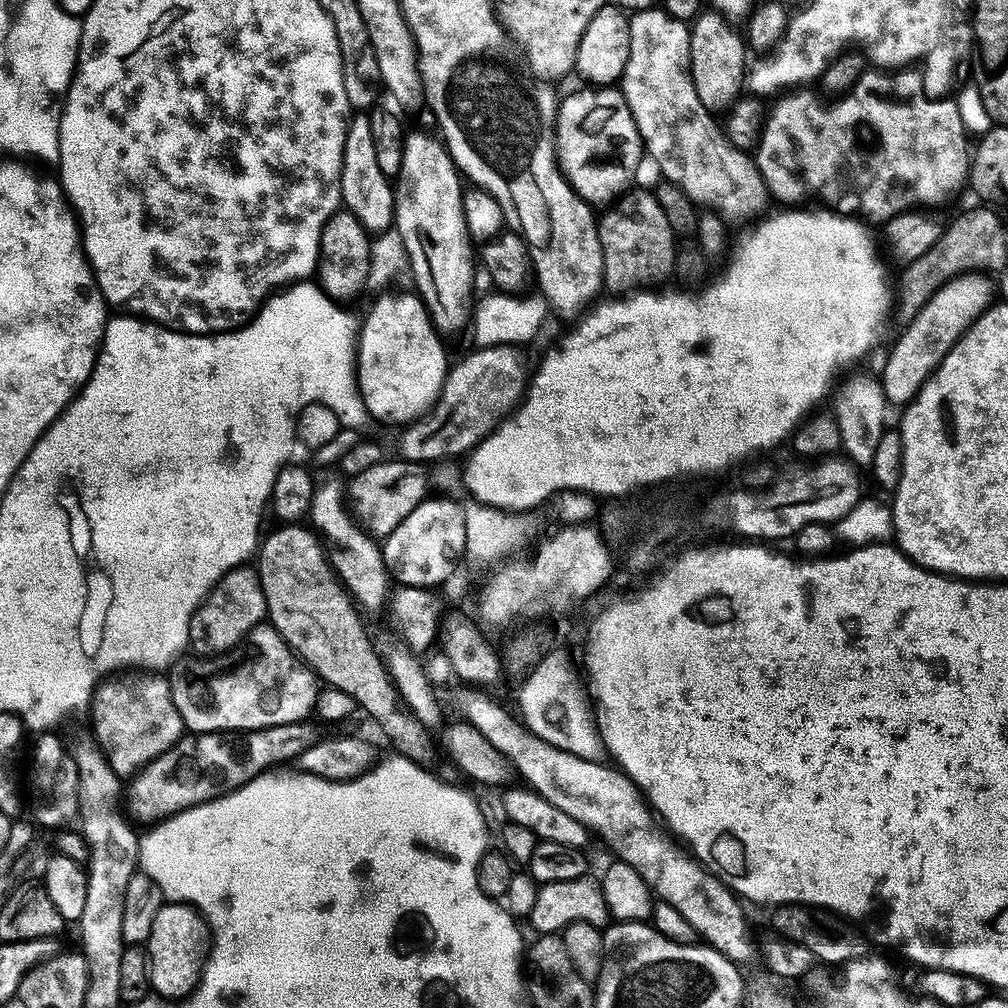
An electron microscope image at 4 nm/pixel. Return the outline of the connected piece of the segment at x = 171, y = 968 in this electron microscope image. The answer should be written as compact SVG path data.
M164 902L154 917L154 926L146 943L148 954L148 979L150 988L157 996L165 997L173 1002L183 1001L196 989L200 975L204 973L204 961L210 951L210 933L208 923L190 904L173 904Z

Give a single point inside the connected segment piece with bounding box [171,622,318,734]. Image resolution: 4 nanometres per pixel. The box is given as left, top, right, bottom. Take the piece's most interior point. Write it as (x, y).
(274, 686)

